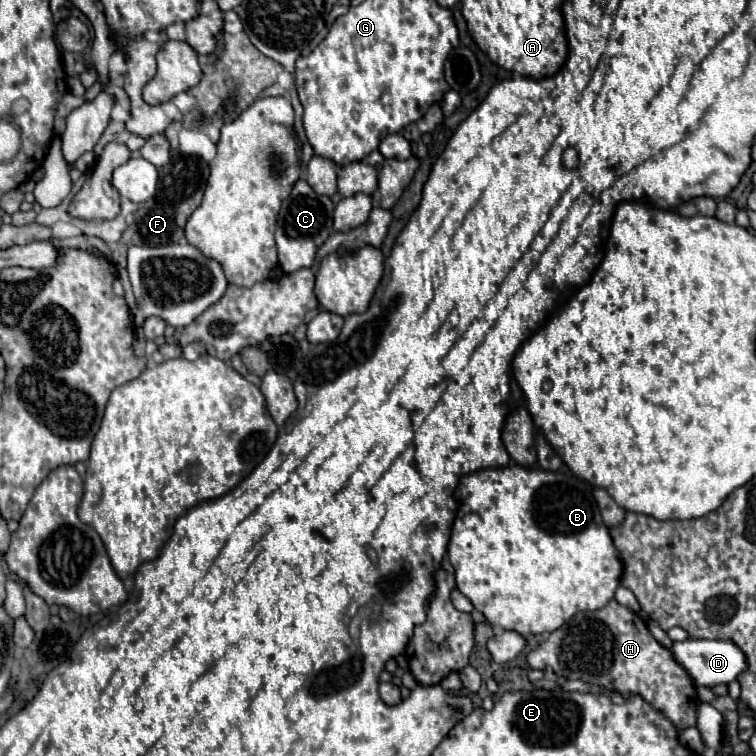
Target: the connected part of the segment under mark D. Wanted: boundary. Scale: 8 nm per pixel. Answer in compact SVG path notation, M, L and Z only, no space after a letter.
M687 639L683 643L675 643L671 647L675 659L687 669L695 685L715 687L715 685L729 685L737 679L739 673L747 669L747 657L743 651L731 641L709 641L709 639Z

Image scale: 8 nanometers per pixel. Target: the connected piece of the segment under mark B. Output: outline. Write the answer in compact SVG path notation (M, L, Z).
M509 465L471 473L459 485L455 499L461 505L451 531L449 559L455 567L459 591L491 625L521 635L551 633L575 613L595 611L613 599L623 563L593 499L593 487L587 481L567 471Z

